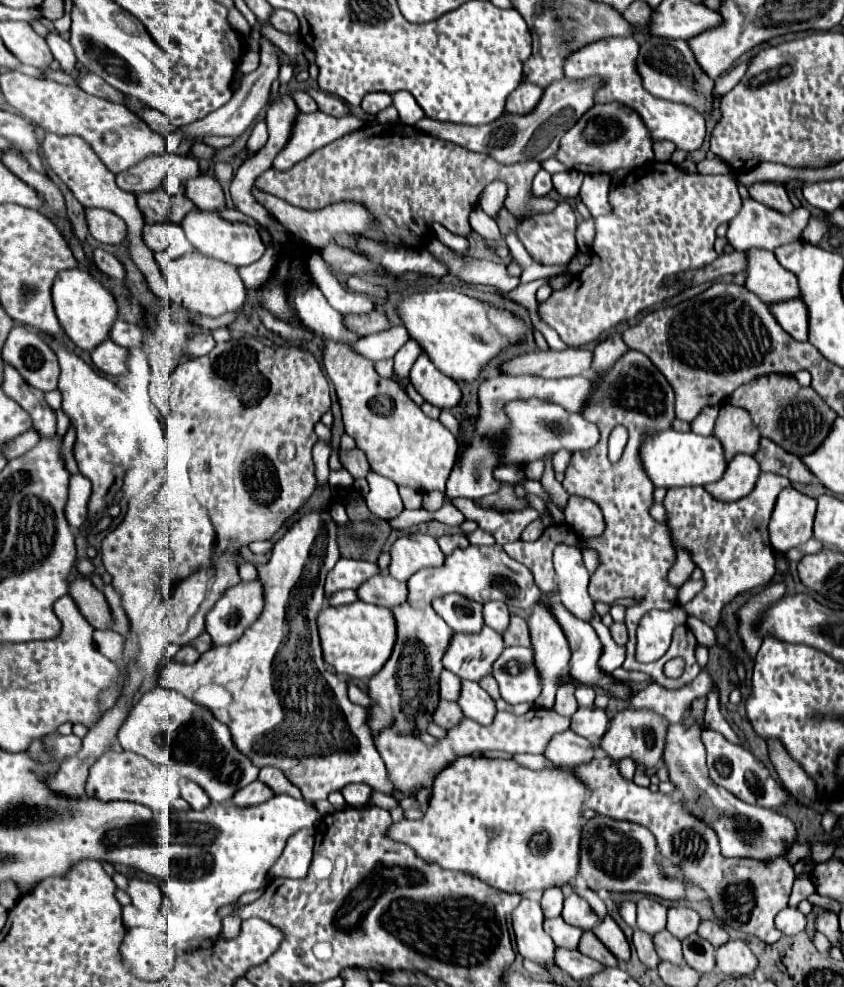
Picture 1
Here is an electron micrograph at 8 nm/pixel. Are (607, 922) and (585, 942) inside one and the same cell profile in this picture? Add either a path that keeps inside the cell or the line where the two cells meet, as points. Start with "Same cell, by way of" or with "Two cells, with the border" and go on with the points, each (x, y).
Two cells, with the border (592, 930), (592, 933), (594, 933), (594, 935), (596, 935), (596, 937), (600, 939), (600, 941), (619, 959), (619, 962)

